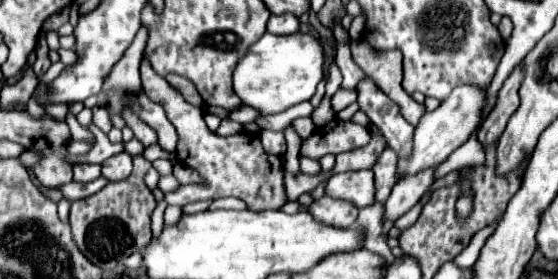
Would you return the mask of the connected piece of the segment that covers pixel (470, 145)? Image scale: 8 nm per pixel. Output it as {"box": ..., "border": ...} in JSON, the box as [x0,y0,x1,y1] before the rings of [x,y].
{"box":[434,129,484,181],"border":[[[476,129],[474,137],[470,137],[470,141],[466,141],[466,145],[460,145],[442,165],[438,165],[438,169],[434,173],[434,181],[442,179],[450,171],[458,171],[466,165],[478,165],[482,161],[484,161],[484,147],[478,141],[478,129]]]}

